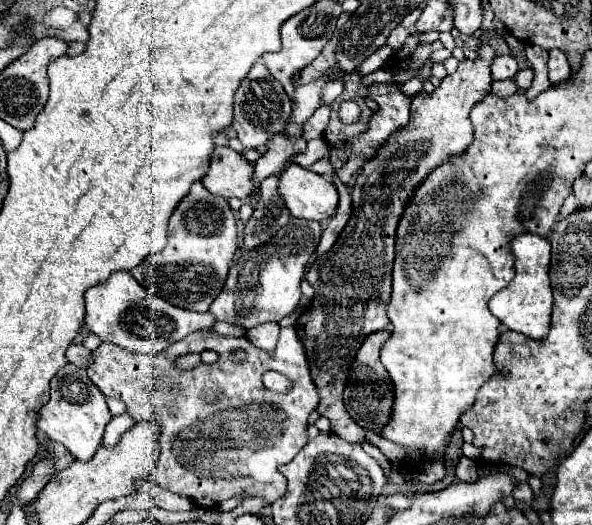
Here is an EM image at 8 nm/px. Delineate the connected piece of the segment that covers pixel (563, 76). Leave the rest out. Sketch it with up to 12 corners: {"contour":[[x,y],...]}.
{"contour":[[557,48],[549,50],[551,84],[571,76],[567,56]]}

